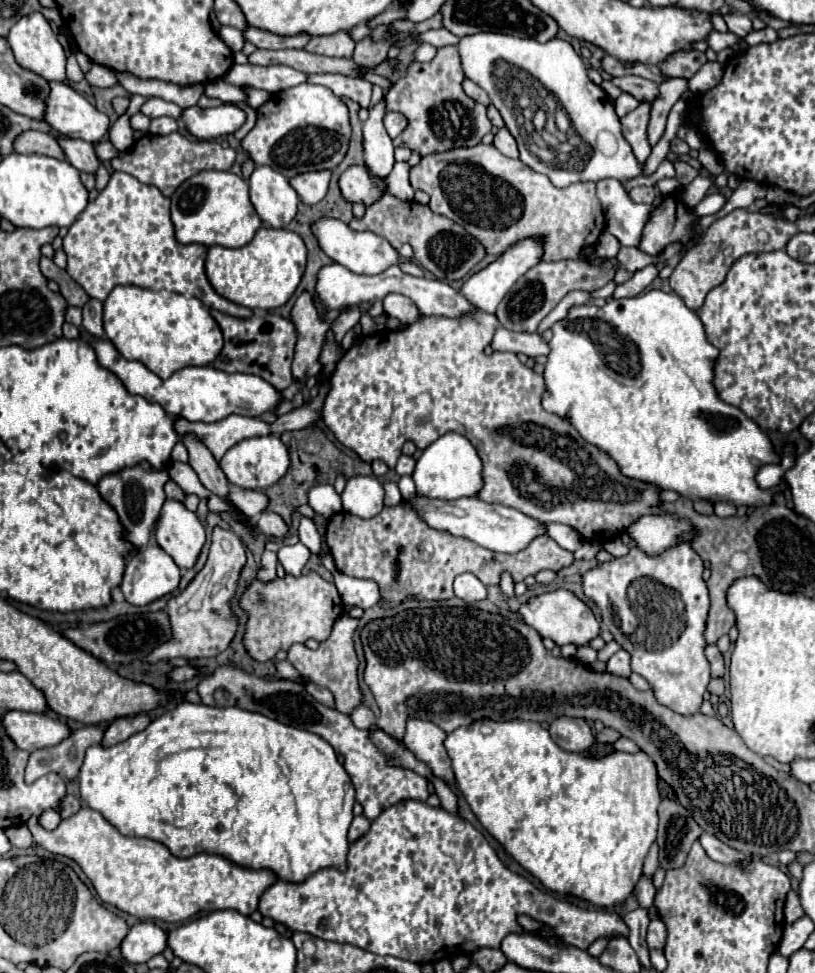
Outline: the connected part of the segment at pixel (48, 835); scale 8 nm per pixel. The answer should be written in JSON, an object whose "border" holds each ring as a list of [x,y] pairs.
{"border":[[[81,808],[51,832],[41,828],[35,818],[29,820],[27,826],[33,832],[35,844],[53,854],[73,858],[87,874],[103,902],[113,904],[135,918],[183,922],[197,912],[225,908],[253,914],[261,894],[277,882],[277,876],[271,870],[243,868],[217,854],[197,854],[181,860],[161,842],[123,836],[109,820],[91,808]]]}

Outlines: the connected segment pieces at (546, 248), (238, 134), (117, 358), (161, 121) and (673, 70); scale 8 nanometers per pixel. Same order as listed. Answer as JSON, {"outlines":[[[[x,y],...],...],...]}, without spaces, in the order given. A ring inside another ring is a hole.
{"outlines":[[[[477,144],[473,148],[455,148],[449,152],[433,154],[421,158],[421,162],[411,168],[411,186],[415,190],[423,190],[431,196],[429,208],[441,216],[451,218],[461,224],[471,236],[477,236],[481,244],[485,244],[487,254],[499,256],[513,244],[535,238],[543,244],[543,262],[551,260],[587,260],[581,252],[585,246],[595,244],[601,232],[605,230],[605,216],[601,206],[593,206],[593,202],[577,202],[577,184],[567,188],[555,188],[545,174],[539,174],[525,166],[521,160],[513,160],[503,156],[495,146]],[[451,164],[475,164],[483,170],[449,170]]],[[[240,102],[227,103],[227,104],[235,104],[236,106],[239,106],[239,108],[241,108],[247,114],[247,118],[246,118],[243,126],[241,126],[241,128],[239,128],[239,130],[237,130],[234,133],[234,136],[238,140],[242,140],[247,135],[247,133],[255,126],[256,119],[257,119],[256,118],[257,112],[256,112],[256,110],[252,109],[250,106],[248,106],[246,104],[241,104]]],[[[81,328],[81,338],[85,338],[89,346],[95,350],[99,364],[111,370],[125,384],[129,392],[139,394],[149,402],[157,402],[171,416],[183,416],[189,422],[217,422],[233,412],[241,416],[261,416],[267,410],[275,410],[275,406],[281,402],[281,394],[271,384],[265,384],[265,380],[261,380],[259,376],[229,374],[215,370],[213,366],[187,366],[171,374],[167,380],[161,380],[157,374],[147,370],[141,362],[125,360],[117,352],[111,340],[95,338],[83,328]]],[[[161,116],[161,118],[153,118],[151,120],[151,126],[149,126],[149,134],[171,134],[171,132],[177,132],[179,130],[179,124],[175,118],[167,118],[167,116]]],[[[693,50],[693,52],[681,52],[681,56],[673,56],[673,60],[669,60],[669,64],[661,64],[663,74],[673,76],[673,78],[685,78],[691,80],[691,76],[707,62],[705,52]]]]}

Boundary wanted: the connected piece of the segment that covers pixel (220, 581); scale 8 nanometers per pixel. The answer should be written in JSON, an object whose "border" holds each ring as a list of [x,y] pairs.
{"border":[[[215,526],[209,548],[209,558],[189,586],[167,602],[167,616],[171,624],[171,638],[161,646],[153,648],[147,656],[147,664],[171,658],[213,658],[223,652],[235,636],[235,618],[229,612],[229,600],[235,594],[239,572],[245,564],[245,548],[235,532]]]}

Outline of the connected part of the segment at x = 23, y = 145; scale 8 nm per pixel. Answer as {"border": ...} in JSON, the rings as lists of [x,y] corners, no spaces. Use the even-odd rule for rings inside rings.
{"border":[[[25,130],[25,132],[21,132],[15,138],[13,148],[19,154],[33,152],[33,154],[45,154],[45,156],[61,156],[61,158],[65,158],[63,152],[61,152],[61,148],[59,148],[59,144],[57,144],[57,140],[51,134],[39,132],[39,130]]]}

